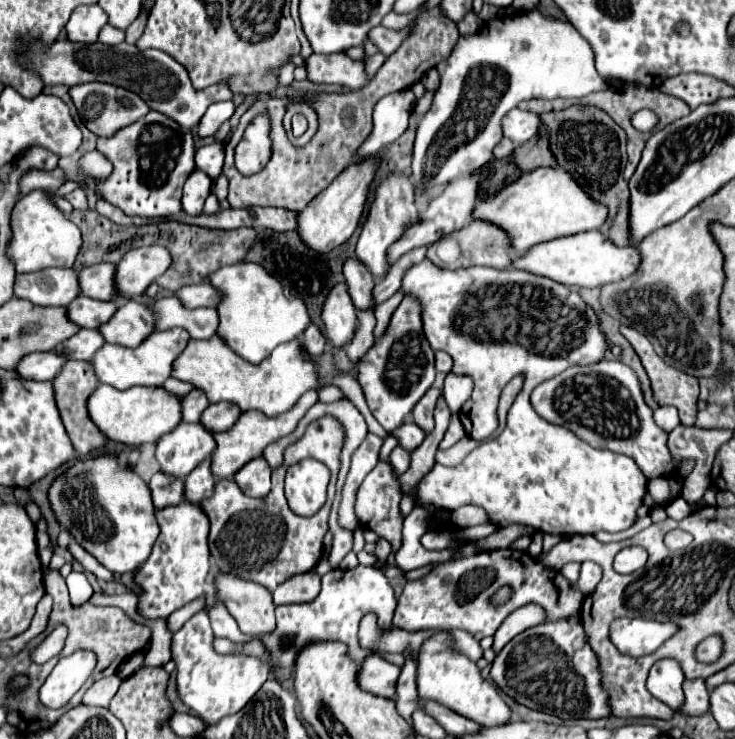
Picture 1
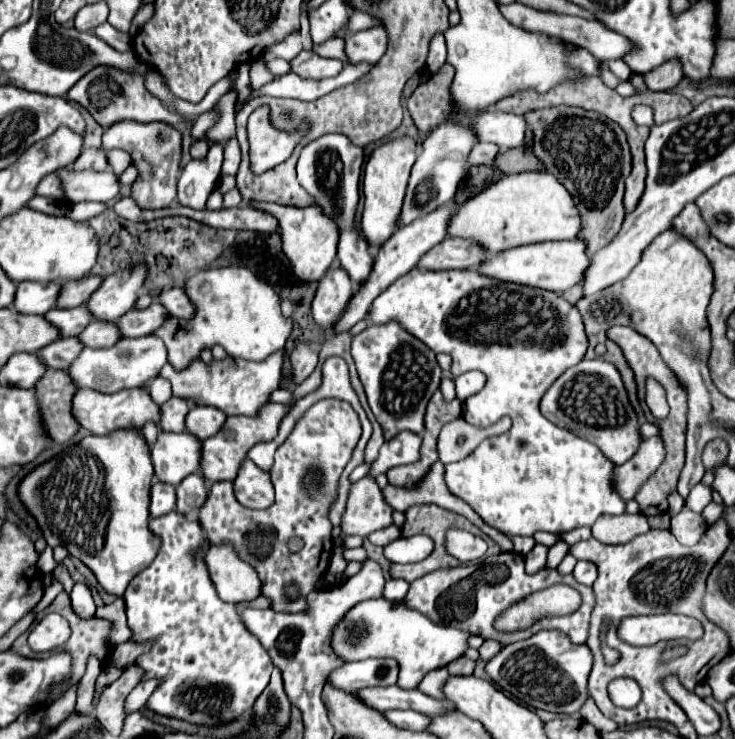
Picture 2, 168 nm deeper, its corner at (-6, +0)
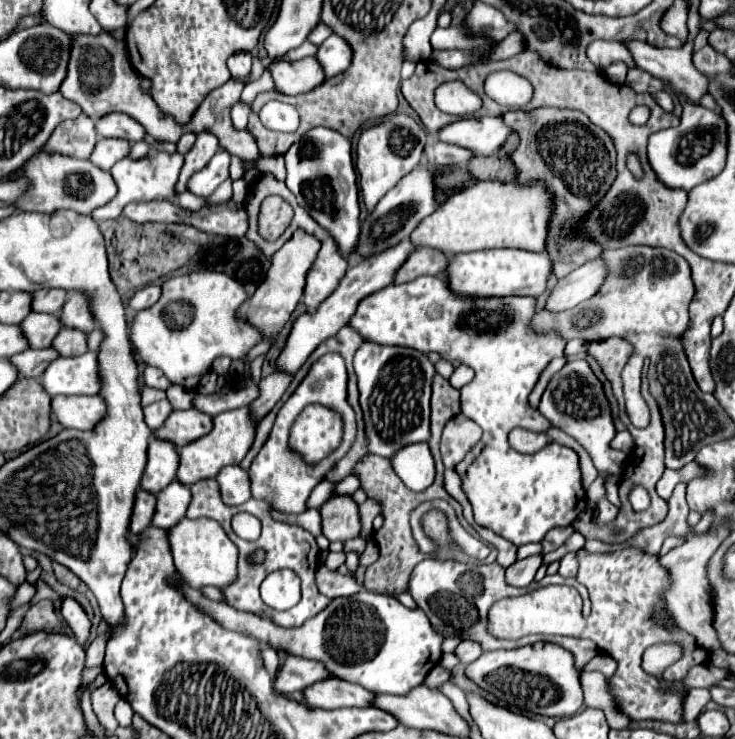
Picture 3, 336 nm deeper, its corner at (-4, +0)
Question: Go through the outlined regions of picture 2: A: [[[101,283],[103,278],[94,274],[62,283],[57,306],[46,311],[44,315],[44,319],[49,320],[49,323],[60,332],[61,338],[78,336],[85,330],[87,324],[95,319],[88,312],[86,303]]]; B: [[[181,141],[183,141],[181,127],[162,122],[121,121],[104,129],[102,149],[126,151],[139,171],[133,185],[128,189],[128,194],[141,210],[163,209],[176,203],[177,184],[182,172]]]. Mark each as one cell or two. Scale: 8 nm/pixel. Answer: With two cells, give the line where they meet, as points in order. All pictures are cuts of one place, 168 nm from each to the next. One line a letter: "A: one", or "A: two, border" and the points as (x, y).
A: two, border (85, 304), (71, 308), (56, 306)
B: one

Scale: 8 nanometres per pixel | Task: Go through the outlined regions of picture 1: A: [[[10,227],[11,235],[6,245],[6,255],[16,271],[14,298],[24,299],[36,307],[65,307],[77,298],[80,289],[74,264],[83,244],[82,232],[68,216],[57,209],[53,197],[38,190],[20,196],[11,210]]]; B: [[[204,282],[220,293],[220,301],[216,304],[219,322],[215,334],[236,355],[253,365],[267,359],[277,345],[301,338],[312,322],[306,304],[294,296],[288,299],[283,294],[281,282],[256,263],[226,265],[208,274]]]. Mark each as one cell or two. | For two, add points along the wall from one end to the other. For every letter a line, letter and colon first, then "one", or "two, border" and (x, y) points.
A: two, border (73, 268), (47, 267), (33, 272), (16, 274)
B: one

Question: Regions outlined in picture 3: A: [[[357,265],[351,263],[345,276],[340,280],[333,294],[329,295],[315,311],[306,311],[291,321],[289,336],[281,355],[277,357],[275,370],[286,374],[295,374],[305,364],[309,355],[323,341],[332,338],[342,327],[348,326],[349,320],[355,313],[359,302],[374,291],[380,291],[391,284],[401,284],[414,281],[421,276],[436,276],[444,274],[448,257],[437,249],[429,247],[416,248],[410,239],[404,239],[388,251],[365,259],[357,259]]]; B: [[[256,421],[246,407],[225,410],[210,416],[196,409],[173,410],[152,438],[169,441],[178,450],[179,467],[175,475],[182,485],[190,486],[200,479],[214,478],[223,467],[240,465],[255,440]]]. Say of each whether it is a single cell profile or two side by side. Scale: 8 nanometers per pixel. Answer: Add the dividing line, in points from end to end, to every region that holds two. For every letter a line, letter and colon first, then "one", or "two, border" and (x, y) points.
A: two, border (416, 249), (406, 257), (396, 270), (392, 280), (393, 283)
B: two, border (212, 416), (211, 428), (206, 434), (191, 440), (177, 449)

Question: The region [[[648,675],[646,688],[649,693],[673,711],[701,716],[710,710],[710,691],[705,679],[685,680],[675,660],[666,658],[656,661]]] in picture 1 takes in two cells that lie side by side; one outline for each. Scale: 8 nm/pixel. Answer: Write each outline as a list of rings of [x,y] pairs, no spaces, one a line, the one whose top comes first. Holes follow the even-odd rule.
[[[671,658],[661,659],[653,664],[648,675],[646,688],[649,693],[678,712],[685,704],[685,692],[682,688],[685,676],[679,663]]]
[[[705,679],[684,680],[682,688],[685,692],[685,704],[681,706],[679,713],[701,716],[710,710],[710,691]]]

